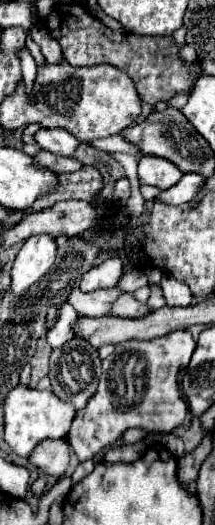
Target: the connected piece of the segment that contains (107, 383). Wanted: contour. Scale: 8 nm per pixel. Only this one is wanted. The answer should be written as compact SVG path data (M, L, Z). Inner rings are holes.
M177 330L177 332L171 332L167 336L147 340L147 342L131 342L129 340L123 344L117 344L113 354L103 360L103 372L99 378L97 394L87 402L87 406L83 410L77 412L77 416L71 424L71 430L67 434L69 444L75 450L75 454L79 456L79 460L81 462L89 460L95 454L99 454L101 450L109 448L111 444L119 444L121 434L127 428L141 428L145 432L153 432L153 430L171 432L171 430L175 430L185 420L185 416L189 412L189 408L181 396L177 376L179 376L179 370L189 364L193 350L195 350L195 340L191 338L191 334L187 330Z

